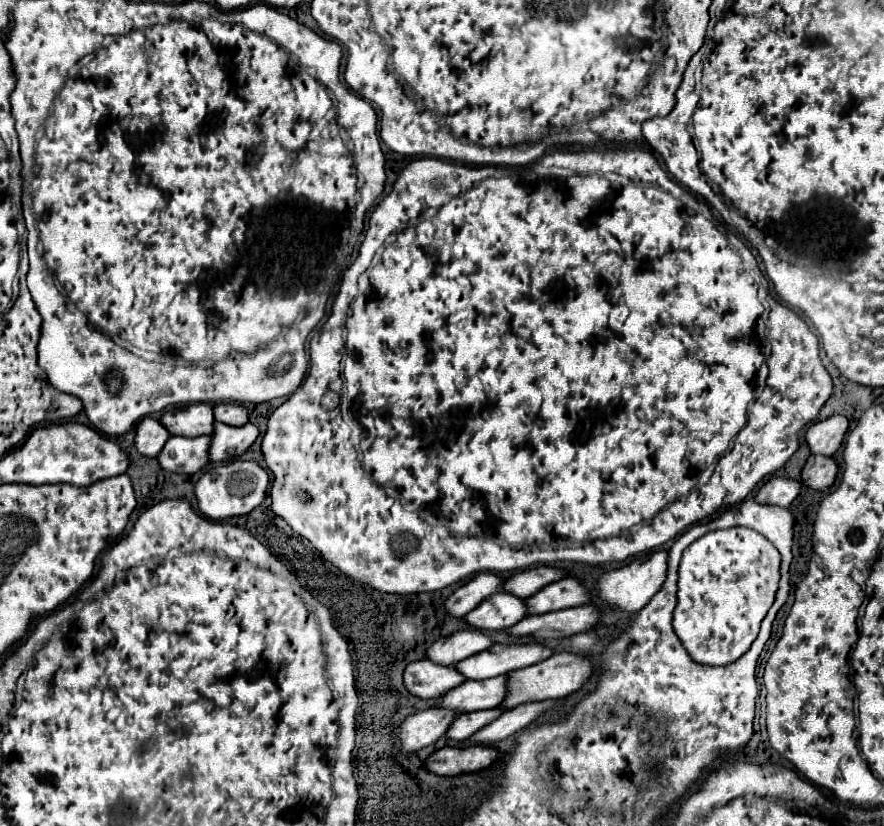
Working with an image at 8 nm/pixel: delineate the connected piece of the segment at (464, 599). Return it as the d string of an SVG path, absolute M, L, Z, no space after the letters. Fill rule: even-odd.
M479 573L473 579L469 579L465 585L461 585L447 601L445 609L455 617L465 617L469 611L473 611L481 601L485 601L489 595L503 591L505 579L493 573Z

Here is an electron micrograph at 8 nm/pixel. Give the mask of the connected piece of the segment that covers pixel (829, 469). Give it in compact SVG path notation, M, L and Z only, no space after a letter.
M811 455L801 471L801 483L813 489L827 489L835 483L839 473L837 461L825 455Z

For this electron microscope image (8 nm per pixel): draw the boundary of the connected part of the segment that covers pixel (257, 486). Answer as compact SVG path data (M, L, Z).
M237 459L237 461L231 461L227 465L211 467L195 485L199 511L213 521L249 515L267 497L269 483L271 483L269 473L263 467L259 467L259 463L255 463L255 461Z

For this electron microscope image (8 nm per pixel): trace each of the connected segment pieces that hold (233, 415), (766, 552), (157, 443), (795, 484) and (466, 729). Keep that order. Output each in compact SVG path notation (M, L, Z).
M219 403L213 407L215 419L233 427L241 427L245 423L249 423L249 411L239 405L239 403Z
M747 527L711 531L687 547L679 565L679 603L673 613L673 627L697 663L727 665L745 655L775 601L781 579L779 565L779 551Z
M145 417L137 425L137 435L135 435L135 447L141 455L147 457L157 457L161 453L161 447L167 443L171 433L161 425L161 421L153 417Z
M773 477L769 479L761 491L755 495L755 499L759 503L767 503L767 505L779 505L779 507L789 507L797 495L801 493L803 485L795 479L781 479L781 477Z
M495 707L495 709L485 709L485 711L471 711L471 713L461 713L453 725L449 727L449 731L445 733L447 737L455 739L455 741L463 741L469 739L471 735L477 733L477 729L487 727L489 723L493 723L493 719L497 719L499 715L503 715L505 709Z

